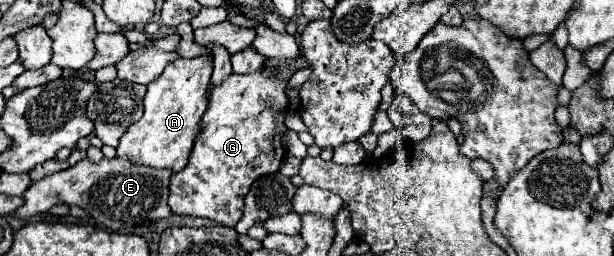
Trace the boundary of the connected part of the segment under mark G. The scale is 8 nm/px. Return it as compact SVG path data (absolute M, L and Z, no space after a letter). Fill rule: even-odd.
M299 57L293 65L265 59L261 71L251 75L231 73L223 85L213 89L189 163L181 173L171 175L169 207L175 215L203 217L225 227L235 227L241 219L243 197L249 185L263 173L275 173L285 157L281 147L281 137L287 131L283 121L289 107L285 87L301 67L303 61ZM271 67L279 67L279 71L271 73Z

